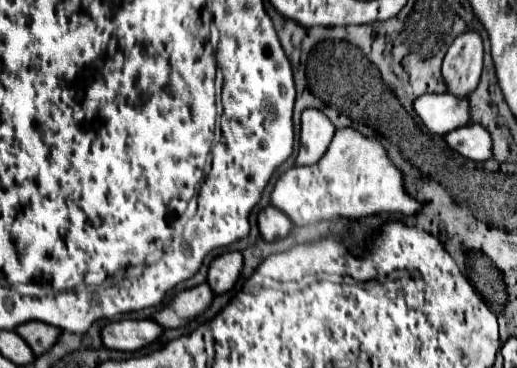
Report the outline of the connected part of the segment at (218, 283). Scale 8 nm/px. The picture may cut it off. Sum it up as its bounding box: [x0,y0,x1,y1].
[207,251,243,295]

